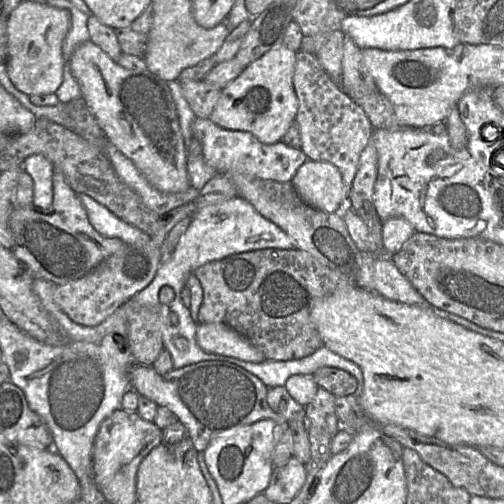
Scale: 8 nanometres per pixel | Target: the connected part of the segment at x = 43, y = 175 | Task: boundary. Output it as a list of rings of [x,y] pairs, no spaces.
[[[33,154],[24,160],[22,167],[33,182],[32,206],[40,211],[49,210],[53,201],[52,163],[41,154]]]

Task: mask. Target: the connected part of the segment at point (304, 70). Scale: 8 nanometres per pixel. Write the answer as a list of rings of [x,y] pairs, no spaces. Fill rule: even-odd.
[[[296,52],[293,86],[298,99],[295,123],[301,134],[300,149],[308,160],[328,162],[340,170],[348,201],[360,155],[371,141],[374,128],[362,107],[343,91],[339,82],[331,79],[314,53]]]

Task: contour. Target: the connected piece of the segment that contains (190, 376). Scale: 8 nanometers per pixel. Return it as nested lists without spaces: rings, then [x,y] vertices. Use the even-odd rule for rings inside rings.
[[[202,361],[159,374],[152,366],[134,364],[130,370],[130,384],[139,396],[171,410],[187,429],[188,437],[198,452],[204,452],[219,435],[271,419],[280,430],[280,438],[272,454],[274,467],[285,465],[294,456],[289,422],[270,408],[267,402],[269,388],[241,366],[226,361]]]

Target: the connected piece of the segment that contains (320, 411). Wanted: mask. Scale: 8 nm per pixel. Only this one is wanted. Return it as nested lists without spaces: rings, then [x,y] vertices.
[[[319,387],[316,396],[305,407],[307,426],[317,426],[327,431],[333,438],[341,430],[332,393]]]

